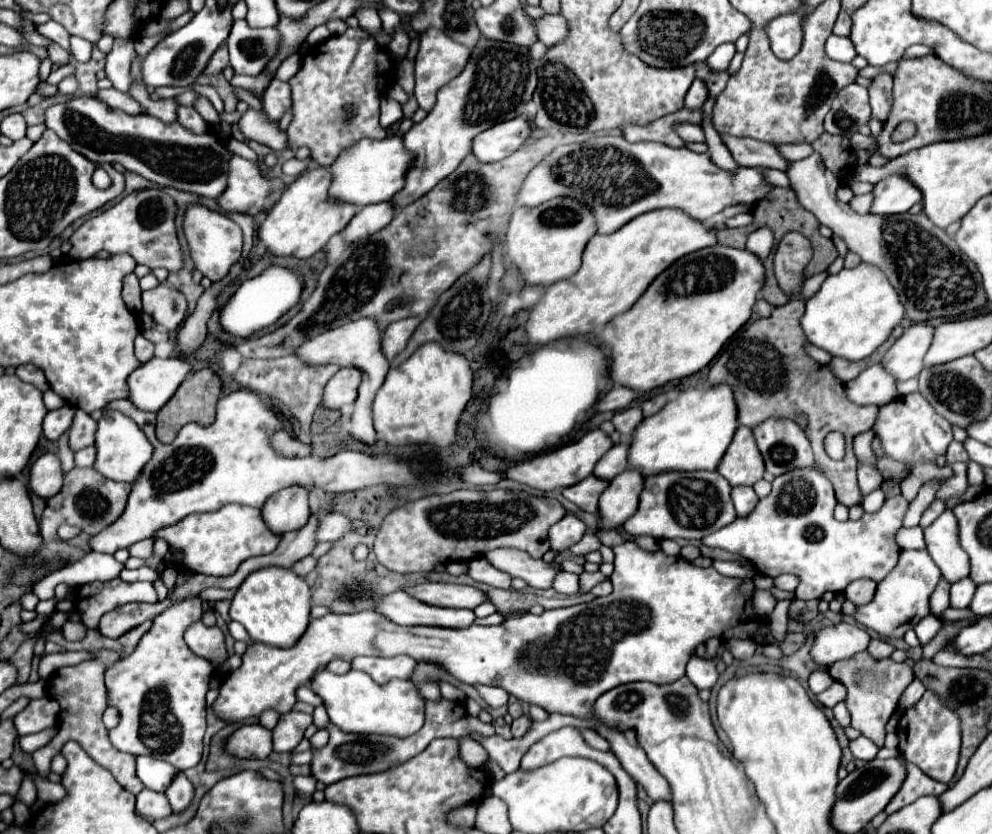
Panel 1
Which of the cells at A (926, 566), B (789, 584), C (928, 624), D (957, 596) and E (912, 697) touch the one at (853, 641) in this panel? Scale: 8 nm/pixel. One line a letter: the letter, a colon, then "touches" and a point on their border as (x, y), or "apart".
A: touches (862, 626)
B: apart
C: apart
D: apart
E: apart

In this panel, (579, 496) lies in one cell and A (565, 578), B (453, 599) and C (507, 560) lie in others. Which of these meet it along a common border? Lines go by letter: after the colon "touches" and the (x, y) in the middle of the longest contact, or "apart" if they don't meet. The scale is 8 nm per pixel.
A: apart
B: apart
C: apart

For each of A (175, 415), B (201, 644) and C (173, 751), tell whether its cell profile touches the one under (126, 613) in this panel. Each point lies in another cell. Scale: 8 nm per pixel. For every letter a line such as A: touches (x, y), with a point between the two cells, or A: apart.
A: apart
B: apart
C: touches (163, 610)

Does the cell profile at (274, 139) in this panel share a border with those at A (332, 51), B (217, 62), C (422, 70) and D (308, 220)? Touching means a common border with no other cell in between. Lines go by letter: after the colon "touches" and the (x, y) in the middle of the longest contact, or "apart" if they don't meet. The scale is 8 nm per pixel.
A: touches (287, 139)
B: apart
C: apart
D: apart

